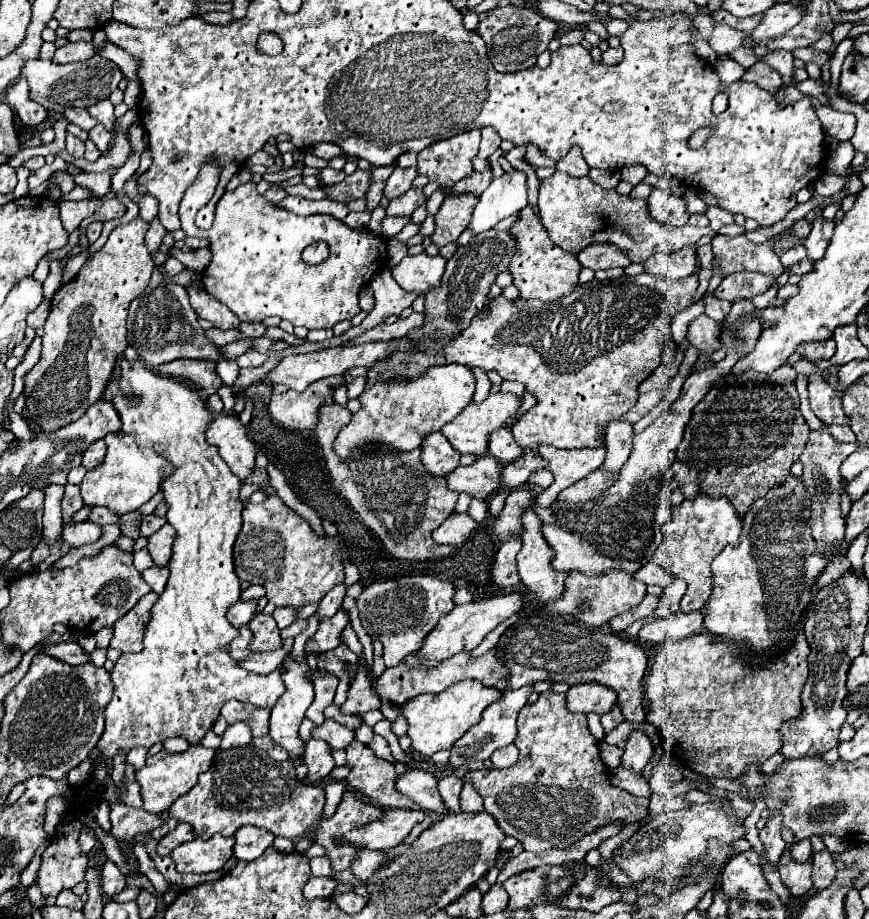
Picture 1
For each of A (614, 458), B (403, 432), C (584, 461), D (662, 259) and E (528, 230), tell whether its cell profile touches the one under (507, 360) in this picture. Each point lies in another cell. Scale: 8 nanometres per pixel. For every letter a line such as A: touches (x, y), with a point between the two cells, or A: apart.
A: touches (605, 428)
B: touches (457, 363)
C: touches (567, 449)
D: touches (653, 274)
E: touches (549, 302)

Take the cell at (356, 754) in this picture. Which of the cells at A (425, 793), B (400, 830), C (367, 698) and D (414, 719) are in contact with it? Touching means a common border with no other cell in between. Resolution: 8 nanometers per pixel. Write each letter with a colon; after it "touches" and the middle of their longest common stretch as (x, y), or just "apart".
A: touches (405, 794)
B: touches (402, 807)
C: apart
D: apart

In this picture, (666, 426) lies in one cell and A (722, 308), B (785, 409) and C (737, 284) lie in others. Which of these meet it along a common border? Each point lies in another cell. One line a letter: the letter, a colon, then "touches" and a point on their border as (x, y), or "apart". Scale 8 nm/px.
A: touches (727, 314)
B: touches (700, 400)
C: touches (739, 299)

